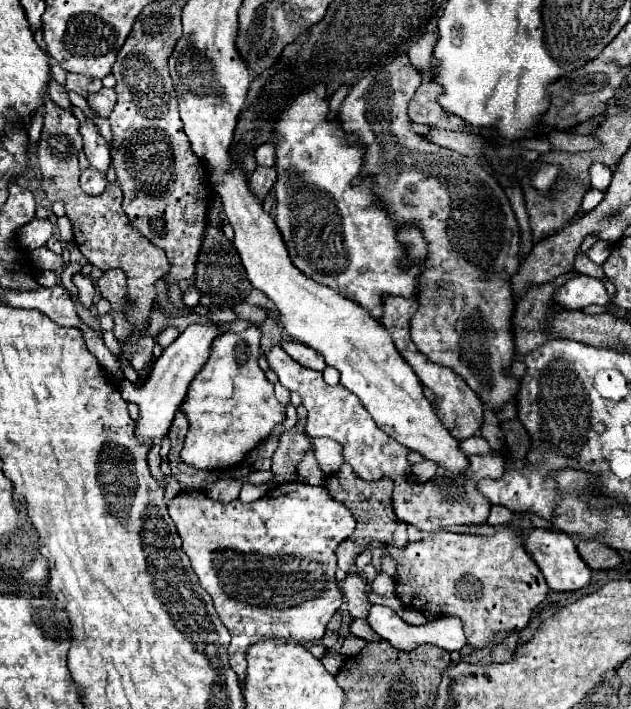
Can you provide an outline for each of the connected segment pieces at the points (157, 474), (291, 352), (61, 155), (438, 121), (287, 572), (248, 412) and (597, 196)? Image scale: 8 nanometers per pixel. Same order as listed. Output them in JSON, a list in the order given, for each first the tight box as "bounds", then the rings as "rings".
[{"bounds":[147,444,167,487],"rings":[[[160,444],[152,446],[150,451],[148,452],[147,460],[152,476],[159,482],[161,486],[166,487],[167,482],[165,480],[165,475],[162,473],[160,468],[161,464],[160,449],[161,449]]]},{"bounds":[282,340,326,368],"rings":[[[286,340],[286,342],[282,342],[282,348],[286,350],[288,356],[292,356],[300,364],[308,364],[310,368],[324,368],[326,366],[324,358],[316,350],[308,348],[306,344],[300,344],[296,340]]]},{"bounds":[38,96,170,372],"rings":[[[50,96],[44,98],[44,128],[42,136],[38,140],[38,164],[42,172],[42,188],[46,192],[46,198],[50,202],[64,202],[66,218],[72,220],[74,226],[74,242],[84,254],[84,258],[100,268],[102,272],[108,272],[112,268],[120,268],[126,274],[126,298],[130,302],[130,308],[126,312],[128,324],[134,326],[132,334],[142,334],[138,342],[130,344],[128,340],[118,340],[122,358],[128,358],[128,362],[134,366],[136,372],[140,372],[152,358],[154,340],[146,334],[150,324],[150,312],[156,300],[154,284],[156,280],[164,278],[168,274],[170,262],[166,260],[164,250],[156,248],[150,240],[146,240],[138,230],[132,228],[126,212],[122,210],[122,190],[114,182],[114,186],[108,186],[102,196],[88,196],[82,192],[78,178],[78,152],[82,150],[82,140],[78,132],[78,120],[74,114],[66,108],[60,108],[50,100]]]},{"bounds":[408,80,470,132],"rings":[[[424,80],[420,84],[420,88],[416,90],[416,94],[412,96],[410,104],[408,104],[408,116],[410,116],[410,120],[412,122],[418,122],[418,124],[436,126],[436,128],[468,132],[470,128],[460,118],[444,114],[444,110],[436,102],[438,94],[440,94],[440,88],[436,84]]]},{"bounds":[168,482,356,680],"rings":[[[286,482],[252,504],[240,500],[220,504],[210,500],[204,492],[180,492],[170,500],[168,514],[176,524],[182,550],[188,554],[200,586],[212,596],[214,608],[232,636],[228,656],[240,680],[244,680],[246,672],[246,650],[254,642],[262,638],[290,638],[298,644],[314,644],[324,636],[328,620],[342,606],[342,592],[334,578],[334,550],[356,528],[350,510],[336,502],[324,486]]]},{"bounds":[180,326,286,470],"rings":[[[256,326],[246,328],[244,332],[224,332],[212,344],[212,354],[208,362],[200,368],[196,378],[192,380],[188,394],[180,406],[184,416],[188,418],[188,434],[184,440],[184,448],[180,452],[182,462],[194,466],[198,470],[228,470],[244,462],[246,454],[254,450],[262,440],[266,440],[276,426],[286,420],[286,406],[280,404],[274,396],[274,384],[268,382],[264,370],[258,366],[260,356],[260,330]]]},{"bounds":[582,186,604,208],"rings":[[[590,186],[588,194],[584,194],[582,208],[594,208],[602,198],[604,198],[604,192],[602,192],[602,190],[596,190],[596,188],[592,188],[592,186]]]}]

